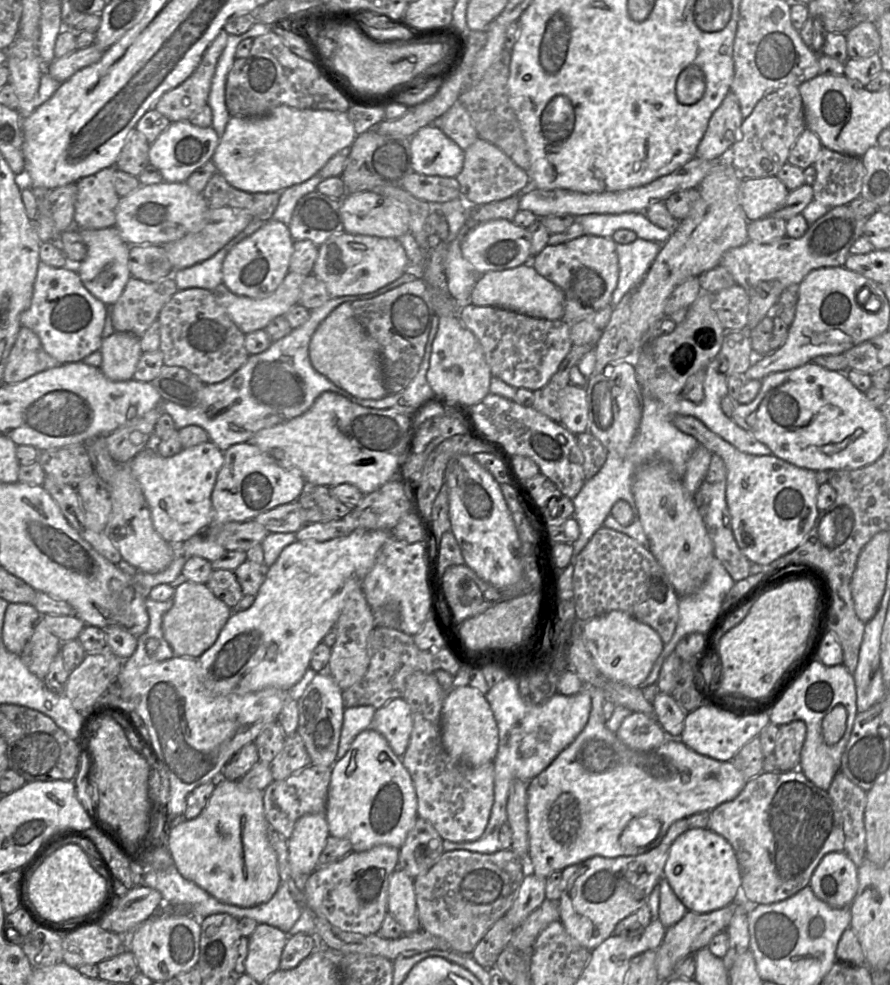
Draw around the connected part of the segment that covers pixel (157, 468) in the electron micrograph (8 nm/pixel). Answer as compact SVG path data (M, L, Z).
M210 440L183 448L171 457L162 457L156 451L145 448L129 462L131 472L139 482L150 510L153 527L166 542L179 546L211 525L214 517L211 495L223 463L224 452Z

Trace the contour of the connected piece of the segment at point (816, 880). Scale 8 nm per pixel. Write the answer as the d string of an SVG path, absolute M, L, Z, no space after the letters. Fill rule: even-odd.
M844 851L823 857L809 886L817 898L834 908L849 907L858 889L858 866Z

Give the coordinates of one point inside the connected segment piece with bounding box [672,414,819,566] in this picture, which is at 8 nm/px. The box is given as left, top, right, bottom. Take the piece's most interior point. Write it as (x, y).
(772, 503)

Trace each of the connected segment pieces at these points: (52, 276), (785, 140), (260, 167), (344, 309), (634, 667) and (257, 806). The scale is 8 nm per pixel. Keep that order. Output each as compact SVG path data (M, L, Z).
M67 259L67 266L52 267L39 262L33 286L30 306L21 314L21 327L27 327L37 334L44 350L59 363L80 362L88 355L100 350L102 331L107 316L107 306L95 298L83 285L78 273L77 264L71 264Z
M786 85L766 94L743 120L728 160L743 179L776 176L787 162L792 146L806 129L804 107L797 86Z
M279 105L260 117L231 116L211 160L217 172L239 190L249 193L282 192L316 175L334 155L349 149L356 136L347 112Z
M351 302L339 305L319 325L309 344L309 358L318 373L356 398L380 400L388 395L379 345L355 317Z
M622 611L593 617L582 623L582 631L597 668L608 678L634 688L640 687L648 677L664 646L654 629Z
M226 779L221 780L216 784L208 804L196 818L191 820L182 818L172 823L172 827L168 831L163 831L166 832L165 844L172 856L174 865L184 878L194 882L220 902L240 907L253 907L268 902L276 893L281 879L279 876L277 854L270 845L267 836L269 823L267 822L264 814L263 791L247 789L243 787L239 781L229 781Z

